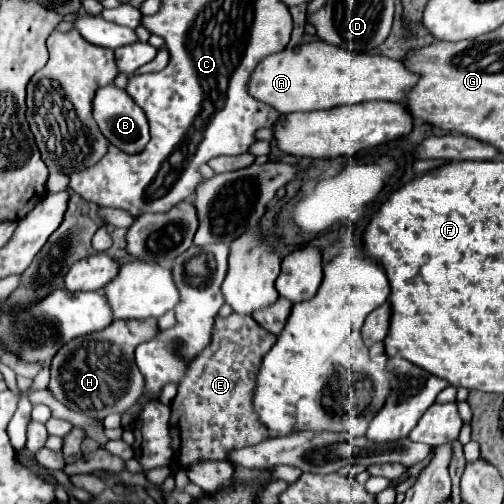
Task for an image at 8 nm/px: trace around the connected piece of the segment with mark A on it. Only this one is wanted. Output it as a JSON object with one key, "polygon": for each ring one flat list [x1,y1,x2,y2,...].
{"polygon":[[316,40,264,58,252,74,250,92,258,100,272,104,280,114,290,114,298,110,328,110,366,100,404,102,412,84,418,80,420,76,410,72,402,60,378,54,354,54,340,46]]}

